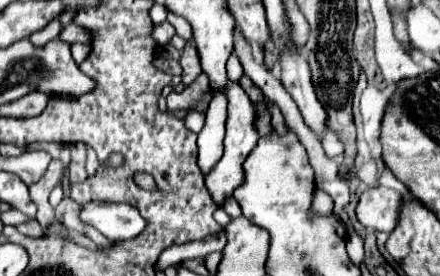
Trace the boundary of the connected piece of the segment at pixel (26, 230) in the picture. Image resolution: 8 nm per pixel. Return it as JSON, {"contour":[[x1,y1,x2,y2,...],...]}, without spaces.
{"contour":[[32,219,30,223,24,223,24,225,18,225,16,227,22,235,28,235,28,237,44,237,44,231,40,227,40,223,36,219]]}

